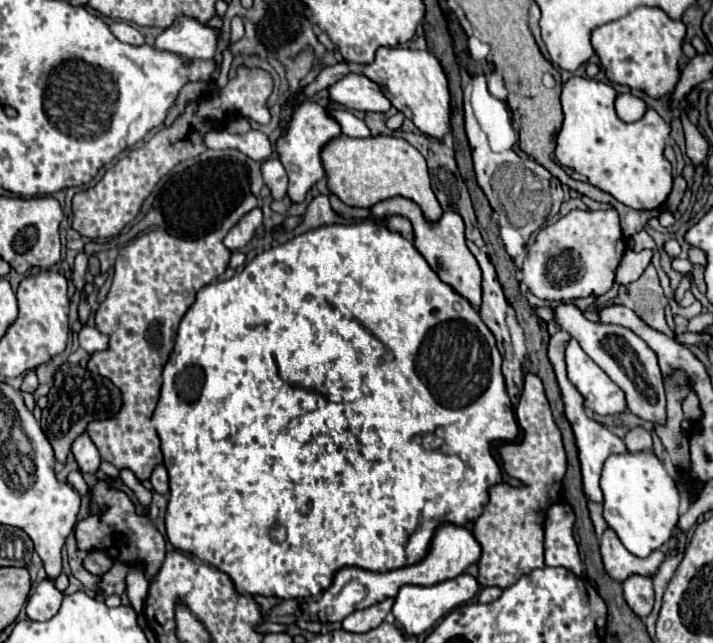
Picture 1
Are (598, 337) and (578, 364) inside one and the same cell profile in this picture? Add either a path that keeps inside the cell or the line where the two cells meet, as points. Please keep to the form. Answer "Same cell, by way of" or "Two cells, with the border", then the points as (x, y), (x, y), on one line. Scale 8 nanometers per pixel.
Two cells, with the border (571, 338), (577, 340), (585, 355), (590, 356), (593, 363), (596, 363), (597, 367), (600, 367), (601, 371), (606, 372), (606, 374)

